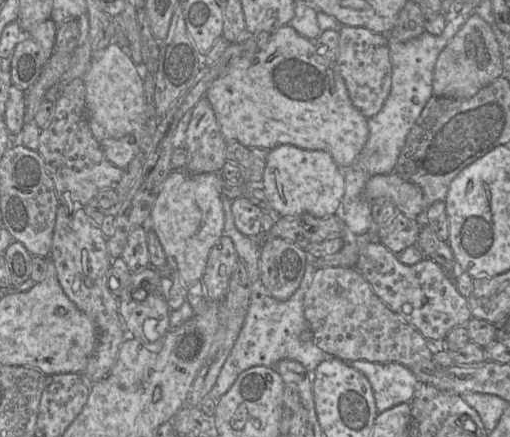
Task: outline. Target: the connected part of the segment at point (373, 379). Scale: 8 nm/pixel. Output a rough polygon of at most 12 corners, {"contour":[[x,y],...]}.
{"contour":[[347,362],[369,381],[379,413],[410,403],[420,383],[404,365]]}

